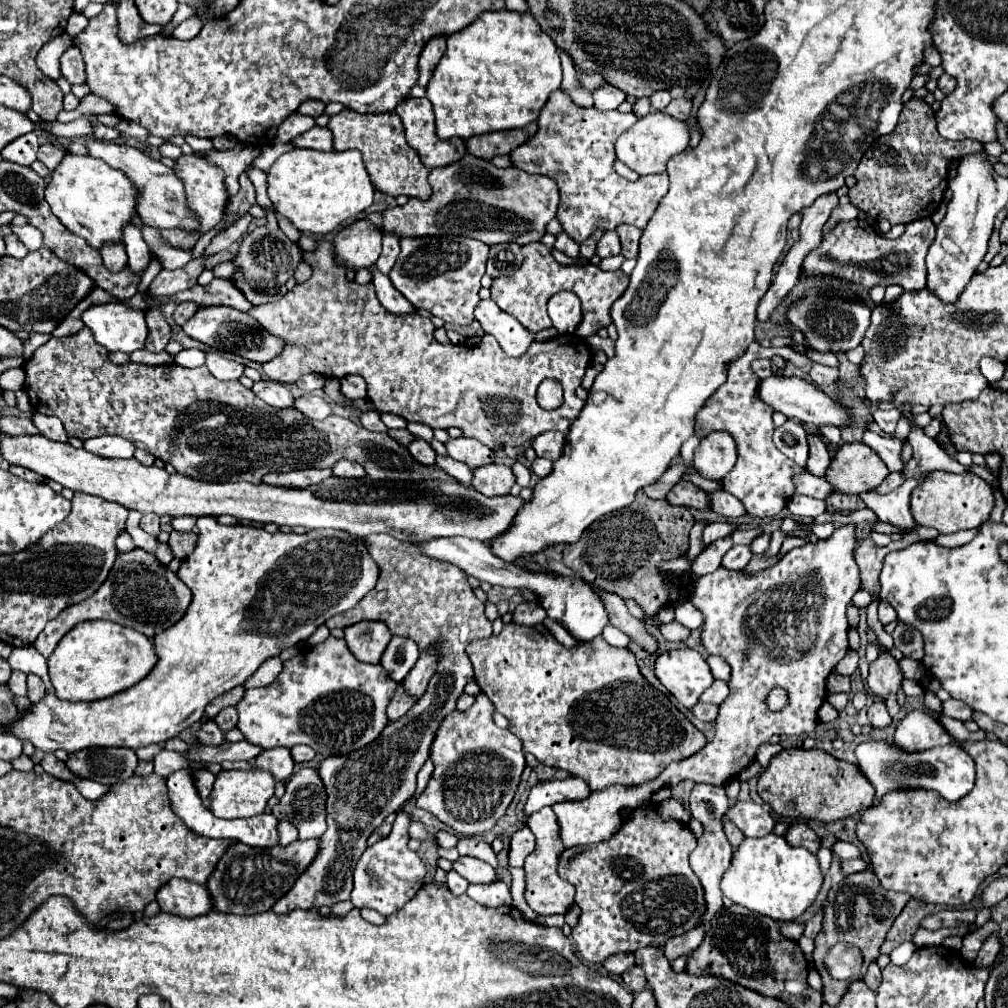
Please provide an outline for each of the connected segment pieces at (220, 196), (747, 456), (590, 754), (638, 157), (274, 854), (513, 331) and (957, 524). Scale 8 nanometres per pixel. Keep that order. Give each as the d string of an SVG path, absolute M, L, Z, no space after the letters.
M182 155L174 171L184 181L188 201L200 217L200 227L204 233L210 231L228 205L224 173L198 155Z
M752 343L748 347L748 351L744 353L744 357L736 359L728 367L726 383L714 393L714 397L696 415L694 435L706 437L714 431L726 431L734 437L738 461L736 461L732 471L724 477L722 485L728 493L732 493L734 497L738 497L744 503L748 515L764 519L764 517L778 515L788 505L790 497L794 495L792 475L796 475L804 469L800 469L792 459L788 459L784 453L780 453L772 441L772 429L774 429L772 413L774 413L774 409L760 399L760 395L758 395L760 377L756 377L752 373L752 367L750 367L752 361L762 359L762 357L770 359L774 355L770 355L770 349L760 347L758 343Z
M510 621L504 623L500 635L472 641L468 645L468 657L474 665L476 683L490 697L496 711L510 721L510 731L522 739L524 751L530 751L548 767L558 767L572 777L584 779L592 791L608 785L632 787L654 781L672 761L688 759L706 743L704 733L680 715L664 693L646 679L642 681L634 653L608 645L600 635L568 649L544 625L526 627Z
M650 111L646 117L638 119L628 131L624 131L616 141L616 157L636 171L638 175L652 175L652 173L664 173L666 163L688 149L690 143L690 125L686 121L680 121L668 113L662 111Z
M318 839L294 841L288 847L276 845L272 849L256 849L244 843L232 843L220 857L214 873L206 881L206 889L212 897L212 909L234 915L258 915L268 909L296 883L296 877L304 873L304 869L316 857Z
M492 299L480 301L474 315L484 333L494 335L502 351L510 357L522 357L534 343L534 335L520 321L516 321L516 317L502 311Z
M944 471L928 473L928 477L924 477L924 481L920 481L920 485L912 491L910 501L910 509L916 523L924 527L934 527L940 533L956 533L962 529L980 527L984 521L988 521L992 507L994 507L992 487L972 473L962 475Z

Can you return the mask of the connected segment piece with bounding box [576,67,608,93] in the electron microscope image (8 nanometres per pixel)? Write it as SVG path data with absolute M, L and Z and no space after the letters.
M576 67L576 75L578 75L578 83L580 83L588 93L594 93L596 89L600 89L602 85L606 85L606 83L608 83L608 81L604 79L604 75L602 75L602 73L598 73L598 71L588 73L588 71L584 71L584 69Z

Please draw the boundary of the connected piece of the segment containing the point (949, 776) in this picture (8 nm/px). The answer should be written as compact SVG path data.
M864 741L856 747L856 759L860 771L868 775L868 781L874 785L878 799L892 789L922 787L940 793L946 801L960 801L976 785L976 763L964 749L956 745L936 747L924 753L900 753L896 745L880 741Z

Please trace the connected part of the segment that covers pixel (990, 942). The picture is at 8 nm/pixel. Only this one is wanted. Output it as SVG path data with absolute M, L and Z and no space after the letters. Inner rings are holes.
M992 933L984 941L984 945L982 945L982 949L980 949L980 953L978 953L978 957L976 957L976 961L972 965L992 965L992 961L996 959L996 955L998 955L1000 949L1002 949L1000 935L998 933Z

